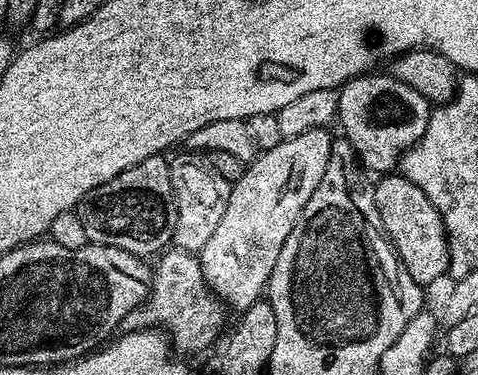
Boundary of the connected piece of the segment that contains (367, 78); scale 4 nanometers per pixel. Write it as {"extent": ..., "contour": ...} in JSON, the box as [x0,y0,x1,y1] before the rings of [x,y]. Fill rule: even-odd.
{"extent":[337,75,431,175],"contour":[[[362,75],[340,86],[337,94],[337,121],[340,132],[351,143],[362,170],[389,175],[398,168],[401,156],[427,131],[431,103],[415,87],[396,81],[391,75]]]}

